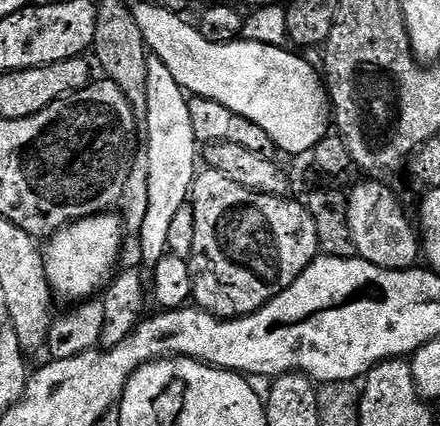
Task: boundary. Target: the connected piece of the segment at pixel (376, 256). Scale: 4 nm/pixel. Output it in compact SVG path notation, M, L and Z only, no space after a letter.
M376 180L377 182L363 182L360 186L355 186L352 190L349 190L349 197L347 200L347 207L349 208L349 228L353 232L353 244L357 244L357 255L360 258L364 258L369 264L377 264L380 268L389 268L390 270L410 270L416 265L415 262L418 258L421 258L421 238L417 233L416 227L413 225L411 227L411 222L407 219L407 214L403 211L403 206L401 203L395 199L395 194L387 186L382 186L382 181Z

